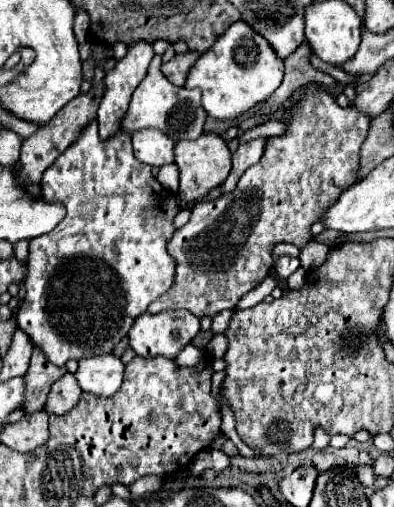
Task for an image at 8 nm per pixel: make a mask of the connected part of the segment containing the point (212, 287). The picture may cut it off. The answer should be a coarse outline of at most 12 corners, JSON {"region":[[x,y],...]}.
{"region":[[312,83],[176,229],[148,313],[214,317],[356,183],[370,119]]}

